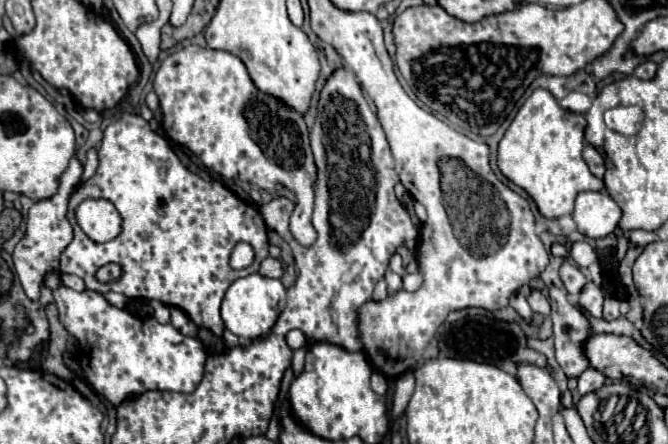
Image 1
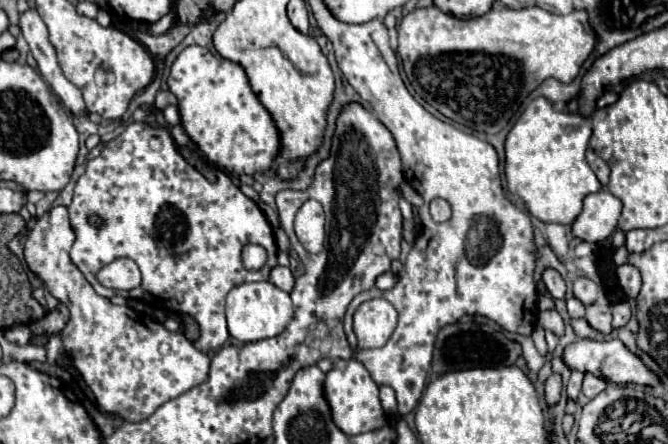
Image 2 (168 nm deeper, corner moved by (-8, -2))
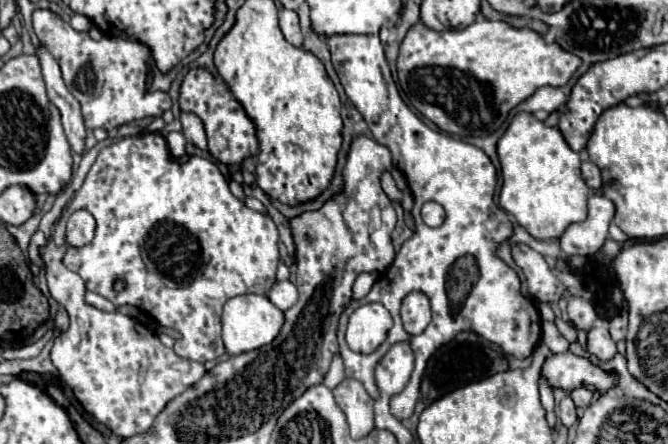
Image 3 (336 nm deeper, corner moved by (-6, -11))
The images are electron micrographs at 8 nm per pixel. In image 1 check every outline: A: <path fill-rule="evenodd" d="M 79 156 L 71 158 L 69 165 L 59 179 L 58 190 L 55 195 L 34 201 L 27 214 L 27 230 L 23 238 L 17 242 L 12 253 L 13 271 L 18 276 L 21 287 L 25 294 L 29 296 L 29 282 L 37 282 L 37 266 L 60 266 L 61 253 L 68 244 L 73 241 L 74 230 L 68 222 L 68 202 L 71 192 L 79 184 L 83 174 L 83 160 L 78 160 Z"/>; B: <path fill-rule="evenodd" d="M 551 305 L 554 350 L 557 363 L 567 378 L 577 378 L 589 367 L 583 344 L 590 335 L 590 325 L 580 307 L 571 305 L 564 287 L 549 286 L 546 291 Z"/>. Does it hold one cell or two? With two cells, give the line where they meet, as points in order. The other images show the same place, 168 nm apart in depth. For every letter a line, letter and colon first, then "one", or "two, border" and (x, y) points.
A: one
B: one

